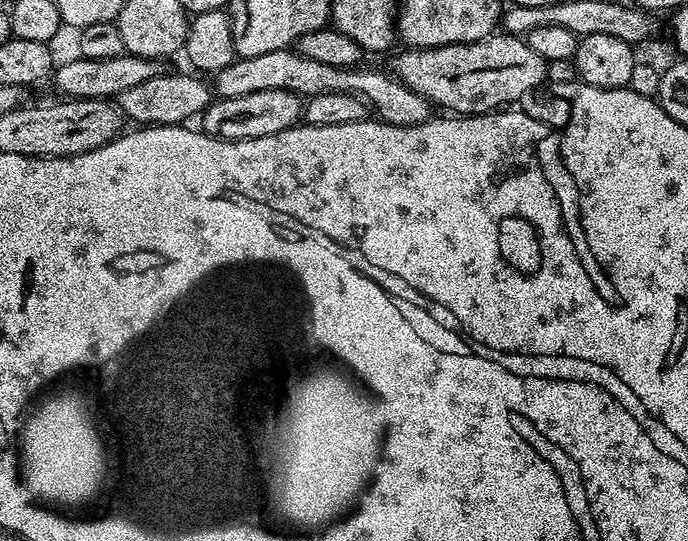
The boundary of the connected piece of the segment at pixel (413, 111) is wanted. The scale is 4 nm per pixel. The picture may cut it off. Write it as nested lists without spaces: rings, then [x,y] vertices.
[[[292,48],[282,50],[270,50],[270,54],[257,54],[255,58],[241,56],[233,60],[230,66],[226,66],[221,72],[215,73],[214,92],[217,97],[239,98],[242,94],[254,94],[254,90],[290,90],[301,98],[326,94],[327,92],[349,92],[359,96],[361,100],[370,105],[371,111],[386,124],[394,126],[414,126],[429,119],[430,105],[425,96],[420,96],[408,84],[398,76],[389,74],[387,71],[379,72],[376,68],[335,68],[334,66],[322,66],[322,62],[313,62],[310,58],[302,58],[302,54]]]

